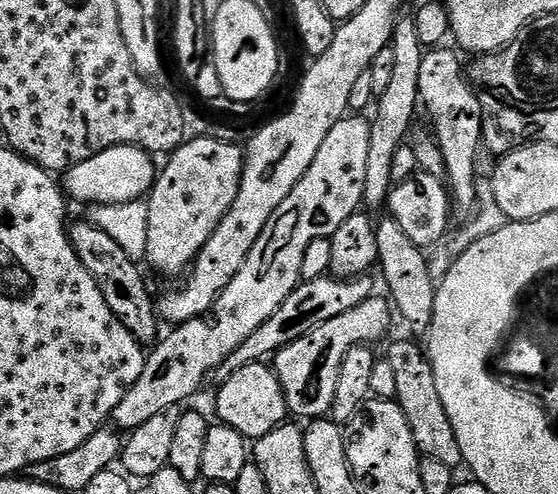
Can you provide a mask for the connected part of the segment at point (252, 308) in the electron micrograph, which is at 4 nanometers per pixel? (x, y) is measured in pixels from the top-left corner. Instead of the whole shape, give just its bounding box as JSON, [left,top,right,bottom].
[111,116,371,431]

